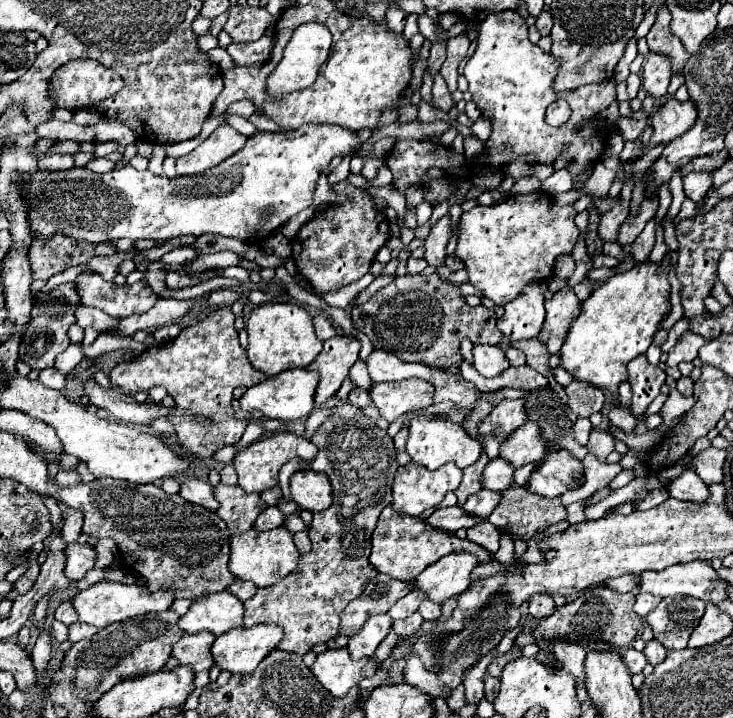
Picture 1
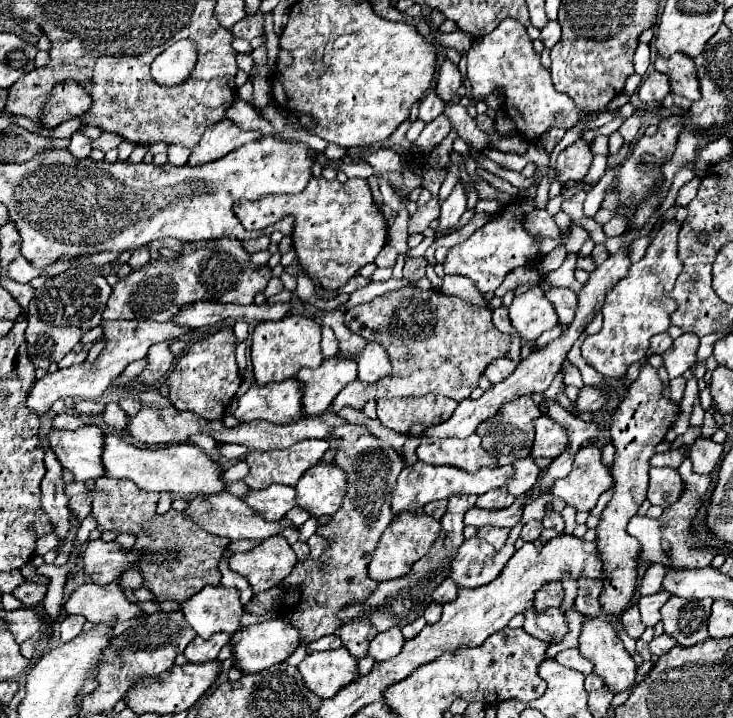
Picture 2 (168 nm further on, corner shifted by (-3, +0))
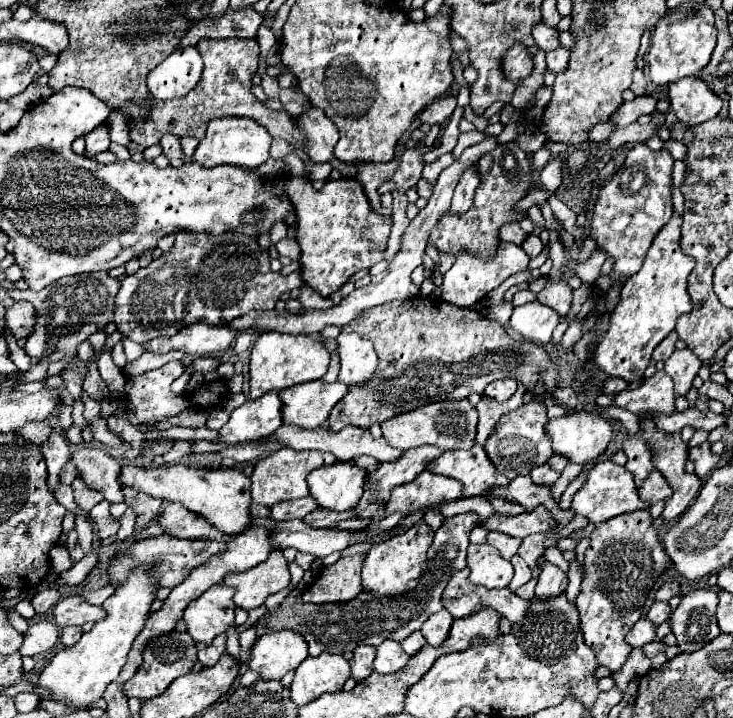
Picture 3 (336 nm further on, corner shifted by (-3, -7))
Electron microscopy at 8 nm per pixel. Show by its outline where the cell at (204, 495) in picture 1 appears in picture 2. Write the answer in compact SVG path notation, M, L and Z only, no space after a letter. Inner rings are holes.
M215 494L209 496L197 496L193 500L189 500L185 514L203 530L217 534L217 536L225 536L229 540L241 540L241 538L249 538L255 542L263 542L271 536L277 536L283 532L283 528L291 526L291 520L283 518L277 522L267 522L259 512L255 512L253 508L249 508L241 498L233 496L233 494Z

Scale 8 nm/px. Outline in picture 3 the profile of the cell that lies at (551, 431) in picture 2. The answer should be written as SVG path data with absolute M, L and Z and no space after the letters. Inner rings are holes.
M573 411L559 419L549 419L545 433L553 453L563 455L573 463L587 463L605 451L613 431L609 421L601 415Z

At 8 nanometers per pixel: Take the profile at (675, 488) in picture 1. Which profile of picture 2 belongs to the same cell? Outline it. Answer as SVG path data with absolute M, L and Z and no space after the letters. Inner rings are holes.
M651 468L649 470L647 500L653 506L667 508L679 498L681 486L683 486L683 482L681 482L677 470L673 470L673 468Z

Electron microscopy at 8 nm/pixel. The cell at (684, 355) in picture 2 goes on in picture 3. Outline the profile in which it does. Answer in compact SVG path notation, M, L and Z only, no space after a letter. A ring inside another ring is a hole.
M681 349L675 351L667 361L665 361L665 373L673 379L675 383L675 393L685 395L691 389L691 383L703 363L693 355L691 349Z

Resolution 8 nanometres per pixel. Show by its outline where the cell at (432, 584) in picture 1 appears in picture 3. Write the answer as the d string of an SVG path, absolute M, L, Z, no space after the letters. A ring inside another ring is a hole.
M489 543L469 545L467 567L471 571L469 581L487 589L503 589L513 579L513 565L499 553L495 553Z

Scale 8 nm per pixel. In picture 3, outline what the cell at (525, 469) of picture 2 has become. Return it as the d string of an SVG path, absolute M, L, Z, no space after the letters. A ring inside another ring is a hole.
M541 465L541 467L535 467L529 475L535 481L535 485L545 485L547 487L547 485L553 485L559 479L561 473L553 471L549 465Z

